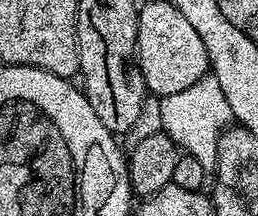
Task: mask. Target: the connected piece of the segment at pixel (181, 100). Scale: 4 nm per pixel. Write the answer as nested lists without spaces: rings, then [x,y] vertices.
[[[206,73],[188,89],[160,98],[162,131],[165,132],[184,154],[191,155],[203,164],[206,173],[217,169],[217,140],[222,131],[234,122],[231,105],[223,97],[223,85],[211,73]]]

